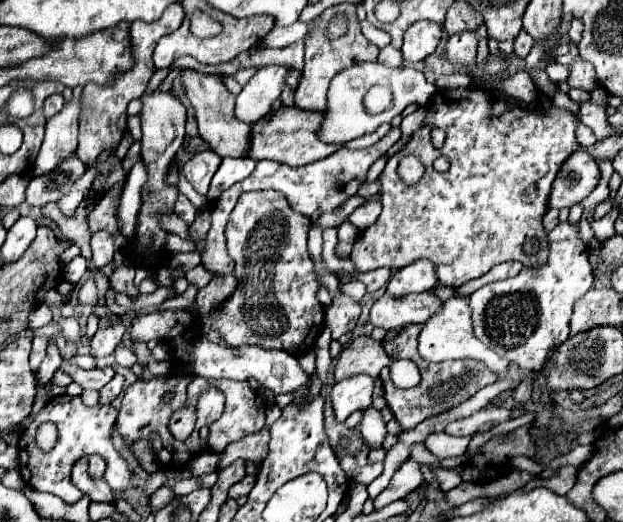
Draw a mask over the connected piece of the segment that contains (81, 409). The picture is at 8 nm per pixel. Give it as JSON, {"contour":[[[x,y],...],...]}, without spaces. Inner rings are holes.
{"contour":[[[58,396],[52,398],[42,412],[36,416],[36,420],[20,434],[18,442],[18,458],[20,458],[20,474],[28,486],[40,492],[50,492],[58,498],[62,498],[66,504],[74,504],[82,498],[82,492],[72,486],[70,482],[70,470],[74,462],[80,456],[90,456],[90,454],[100,454],[106,460],[107,469],[104,479],[115,491],[124,491],[131,480],[134,480],[134,472],[130,470],[130,464],[114,450],[112,446],[112,432],[114,432],[114,422],[116,422],[118,410],[112,406],[94,406],[88,408],[80,396]],[[42,422],[54,422],[58,428],[58,440],[52,450],[42,452],[36,442],[36,428]]]}

